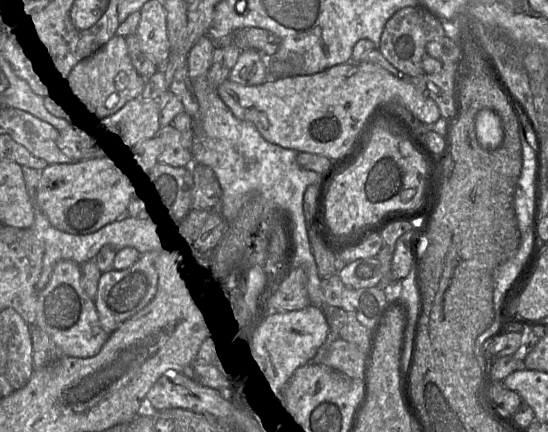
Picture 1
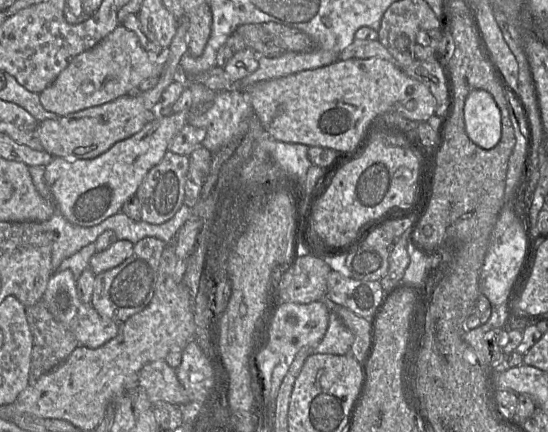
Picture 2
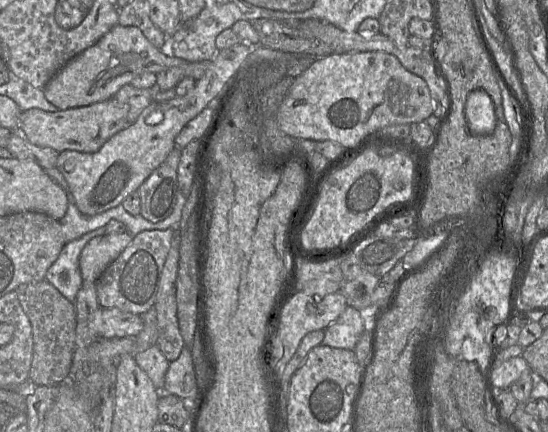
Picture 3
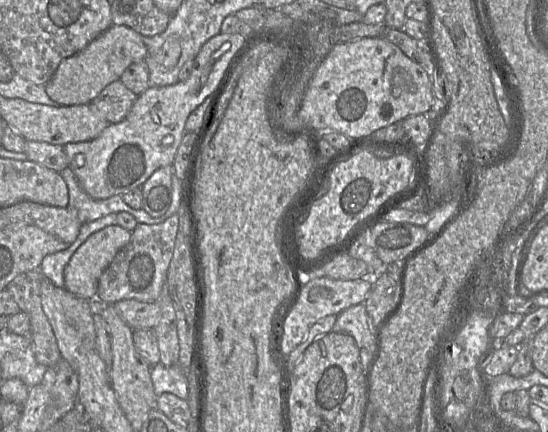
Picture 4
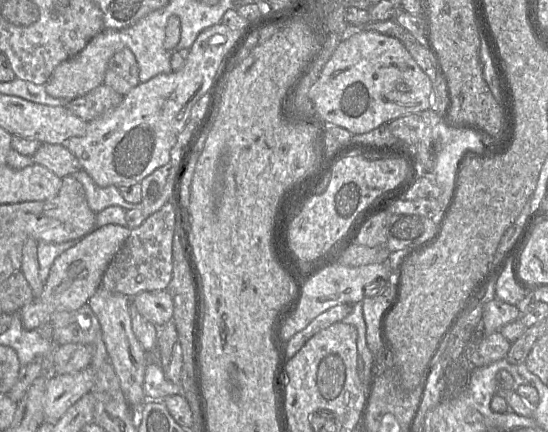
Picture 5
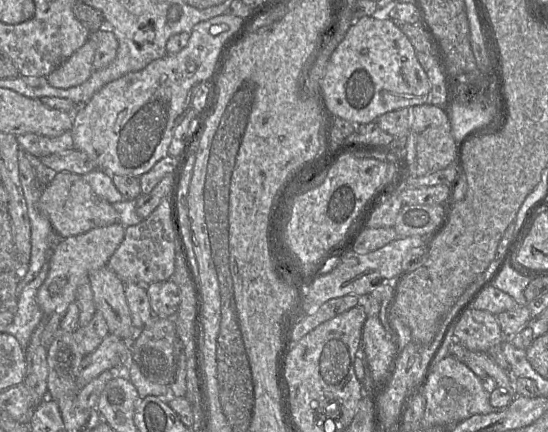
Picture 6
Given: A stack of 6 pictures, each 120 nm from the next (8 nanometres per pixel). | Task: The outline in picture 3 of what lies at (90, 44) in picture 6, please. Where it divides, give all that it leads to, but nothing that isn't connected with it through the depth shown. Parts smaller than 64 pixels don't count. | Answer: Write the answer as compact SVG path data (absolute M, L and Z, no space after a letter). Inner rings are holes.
M116 24L98 42L68 61L43 88L45 98L58 110L79 108L113 98L124 85L130 84L136 76L145 73L159 73L172 67L179 67L184 77L199 80L205 74L210 61L188 62L178 58L166 49L158 49L135 26Z

